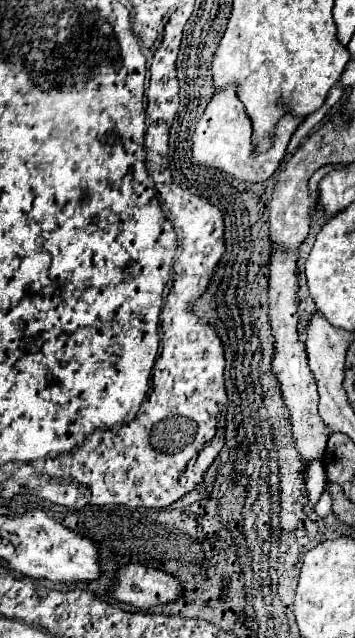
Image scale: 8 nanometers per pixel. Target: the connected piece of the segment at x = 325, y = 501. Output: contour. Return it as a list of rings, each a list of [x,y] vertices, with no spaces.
[[[326,476],[322,496],[320,496],[320,500],[316,502],[316,512],[318,512],[318,516],[320,516],[320,518],[324,518],[324,516],[332,510],[332,498],[330,498],[330,492],[328,492],[328,484],[330,484],[330,480],[328,480],[328,476]]]

